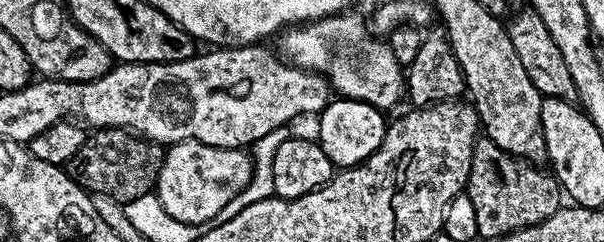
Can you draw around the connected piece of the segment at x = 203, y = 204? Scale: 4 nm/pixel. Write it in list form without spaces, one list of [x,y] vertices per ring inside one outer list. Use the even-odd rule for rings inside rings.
[[[181,140],[178,144],[166,148],[166,157],[160,166],[156,193],[160,204],[172,218],[184,223],[200,224],[219,213],[231,198],[245,188],[252,173],[254,173],[254,161],[249,151],[240,148],[217,148],[199,140]]]

